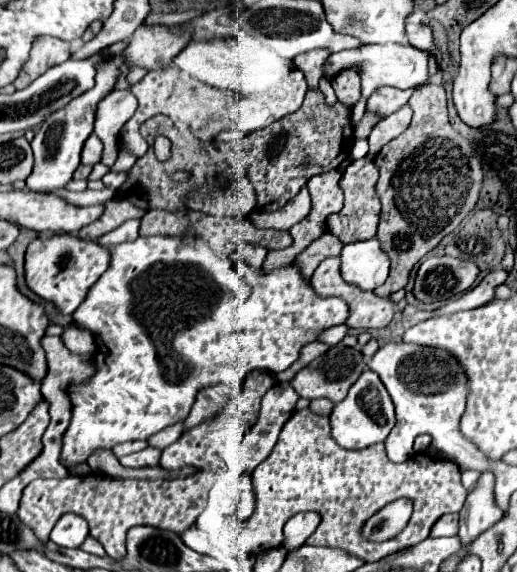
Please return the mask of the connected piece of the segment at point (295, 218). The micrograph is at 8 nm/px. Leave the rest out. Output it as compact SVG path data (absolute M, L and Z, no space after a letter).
M304 187L290 203L286 203L282 209L274 211L274 213L258 213L252 211L250 213L250 221L260 227L260 229L280 229L280 231L288 231L290 227L294 227L296 223L300 223L302 219L306 219L312 211L312 201L308 195L308 189Z

